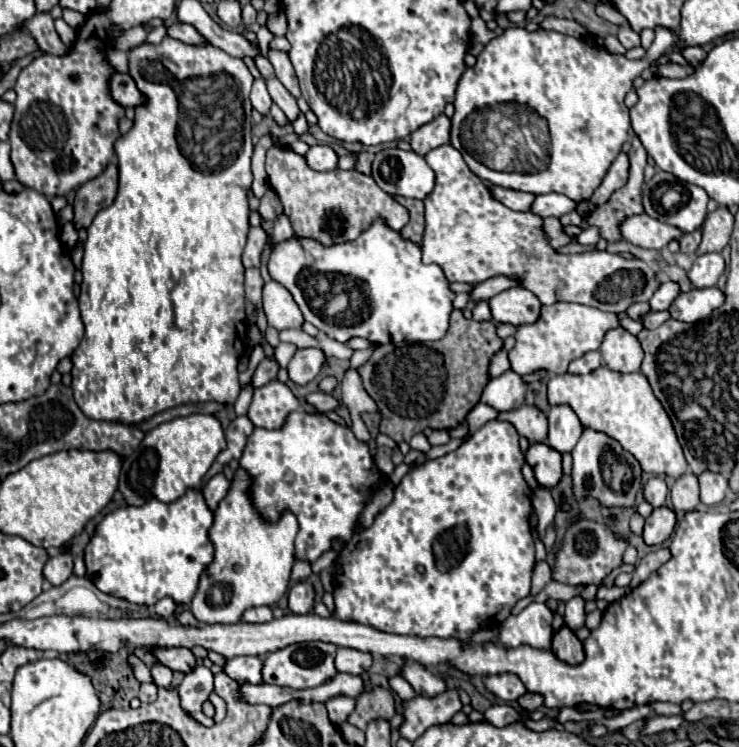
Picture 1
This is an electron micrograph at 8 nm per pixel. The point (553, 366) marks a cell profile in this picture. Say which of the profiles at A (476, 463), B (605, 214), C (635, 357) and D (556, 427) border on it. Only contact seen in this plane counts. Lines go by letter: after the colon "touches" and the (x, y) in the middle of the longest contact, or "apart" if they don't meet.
A: apart
B: apart
C: touches (605, 336)
D: apart

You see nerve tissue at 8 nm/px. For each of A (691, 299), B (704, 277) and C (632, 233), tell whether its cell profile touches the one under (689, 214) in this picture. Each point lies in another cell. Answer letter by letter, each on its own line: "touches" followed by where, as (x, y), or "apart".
A: apart
B: apart
C: touches (663, 222)

